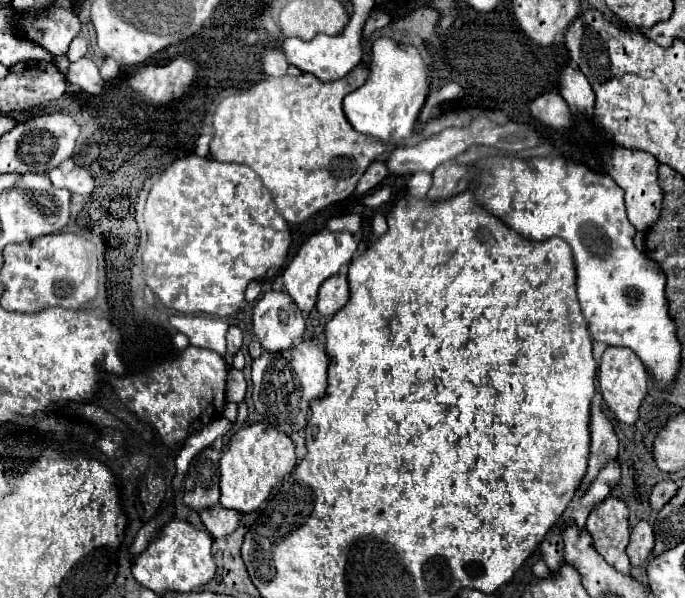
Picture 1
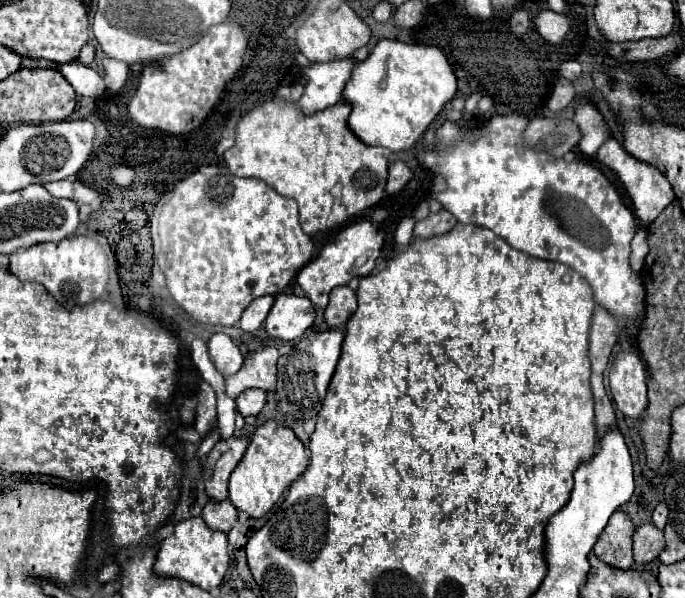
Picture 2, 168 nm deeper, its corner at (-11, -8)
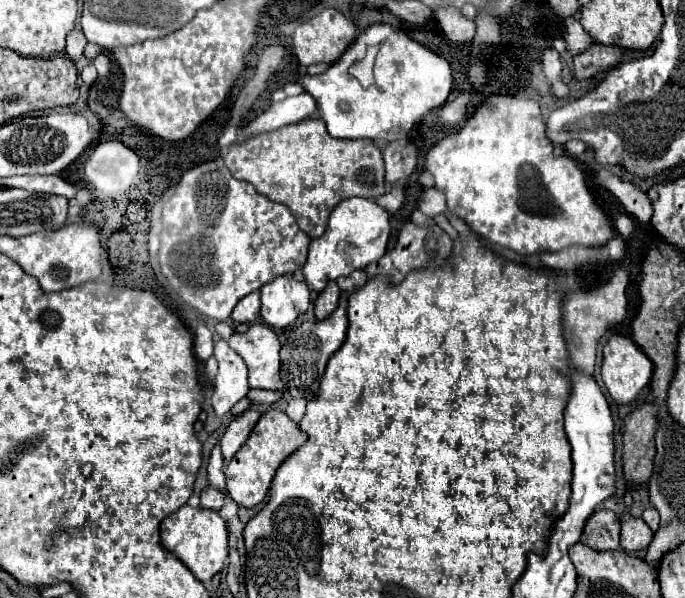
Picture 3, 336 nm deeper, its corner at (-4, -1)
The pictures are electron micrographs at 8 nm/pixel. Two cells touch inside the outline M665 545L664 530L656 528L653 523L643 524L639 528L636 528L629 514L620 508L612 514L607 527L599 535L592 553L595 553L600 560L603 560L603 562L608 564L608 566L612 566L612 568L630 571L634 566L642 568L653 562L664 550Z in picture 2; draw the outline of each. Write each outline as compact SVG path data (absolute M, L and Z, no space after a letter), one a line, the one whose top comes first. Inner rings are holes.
M621 508L616 510L599 535L592 553L612 568L630 571L635 566L632 548L635 531L629 514Z
M653 523L636 528L632 546L635 567L642 568L653 562L664 550L665 545L664 530L656 528Z

